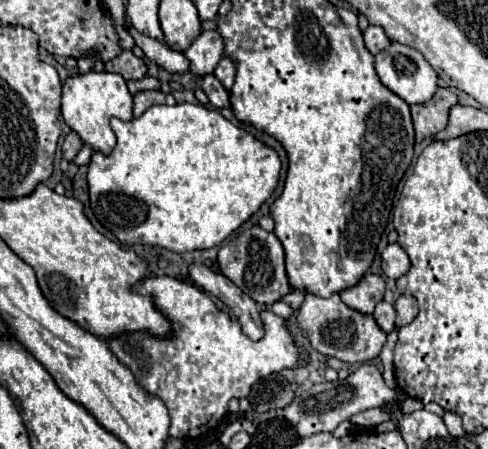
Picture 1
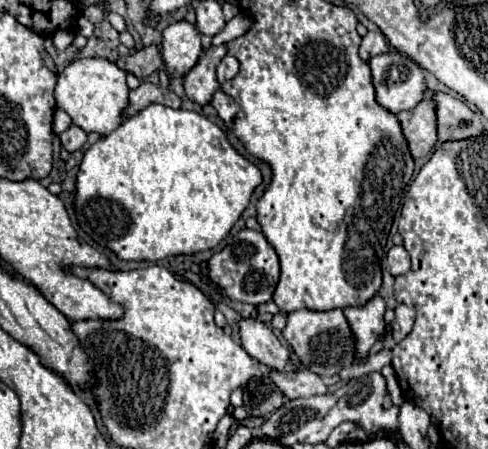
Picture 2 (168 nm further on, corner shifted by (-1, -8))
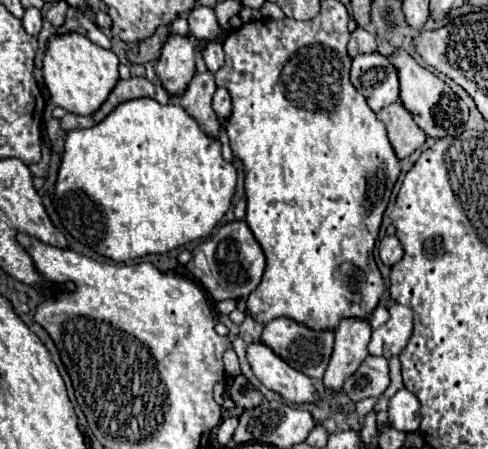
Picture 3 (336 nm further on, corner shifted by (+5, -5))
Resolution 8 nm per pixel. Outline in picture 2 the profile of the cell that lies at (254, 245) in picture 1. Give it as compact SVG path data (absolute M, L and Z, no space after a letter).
M244 228L238 234L234 234L232 240L208 260L208 274L210 280L216 286L220 286L230 300L258 306L272 300L280 276L280 262L274 248L268 244L262 232Z

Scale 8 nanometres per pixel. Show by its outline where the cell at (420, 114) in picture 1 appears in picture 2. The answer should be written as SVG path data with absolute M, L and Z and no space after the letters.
M424 98L418 102L416 108L408 110L408 112L398 112L396 118L402 126L402 134L408 142L412 158L428 156L438 140L438 136L436 136L436 104L430 98Z

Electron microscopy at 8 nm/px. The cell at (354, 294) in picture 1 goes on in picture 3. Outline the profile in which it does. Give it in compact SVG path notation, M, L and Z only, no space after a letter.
M346 317L336 329L336 343L330 365L324 373L324 387L340 391L342 383L360 367L368 357L368 343L372 337L372 327L368 319Z

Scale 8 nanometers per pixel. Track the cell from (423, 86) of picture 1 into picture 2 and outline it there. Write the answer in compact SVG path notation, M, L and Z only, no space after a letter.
M388 52L374 56L370 62L376 102L388 112L402 112L414 108L426 92L426 82L420 66L410 58Z

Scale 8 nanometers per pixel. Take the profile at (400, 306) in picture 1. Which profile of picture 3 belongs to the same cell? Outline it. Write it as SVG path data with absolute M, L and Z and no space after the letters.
M394 303L390 307L390 319L378 329L374 329L372 341L368 345L368 353L376 357L386 357L386 359L398 355L406 345L408 337L412 335L412 325L414 325L412 309L406 305Z

